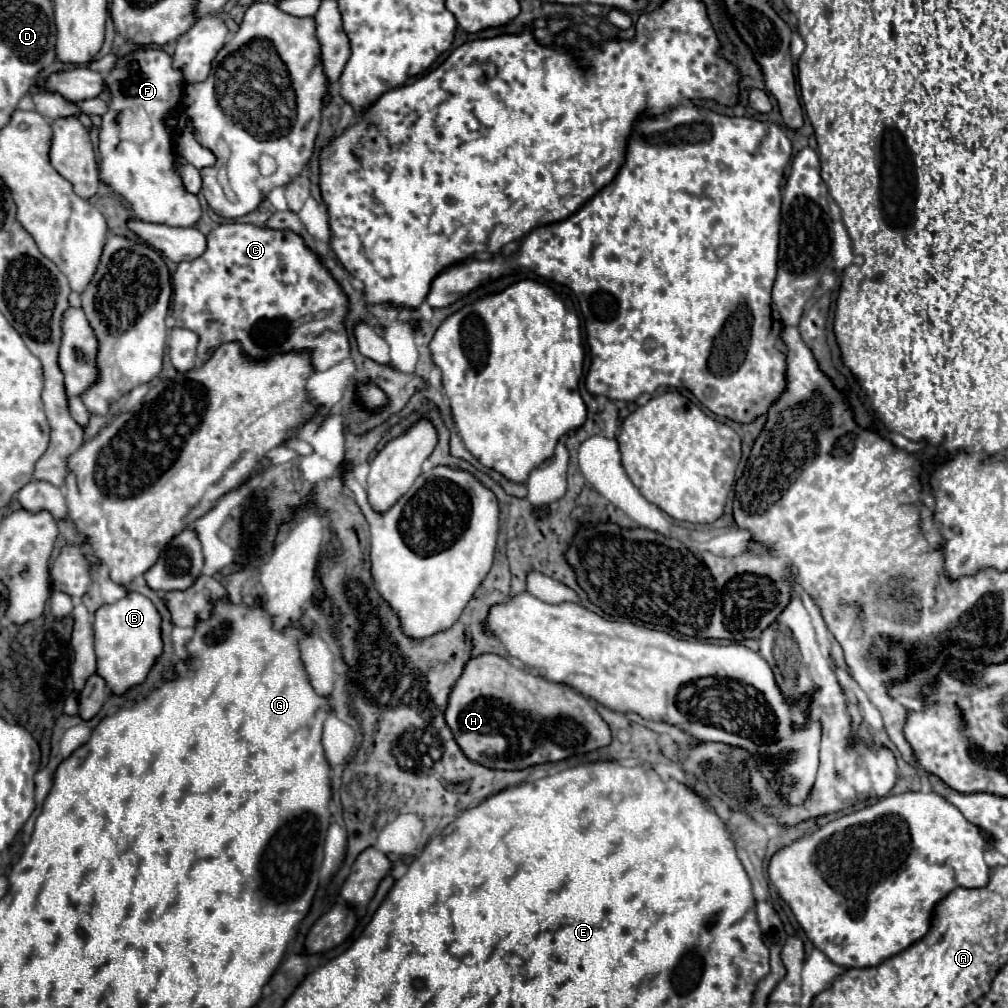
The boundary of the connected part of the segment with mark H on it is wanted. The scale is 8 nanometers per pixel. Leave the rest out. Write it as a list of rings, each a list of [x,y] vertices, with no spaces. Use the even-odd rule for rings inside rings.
[[[483,654],[467,662],[459,682],[453,686],[445,718],[467,758],[499,770],[521,770],[533,764],[563,760],[575,754],[587,754],[611,742],[609,726],[597,714],[593,700],[587,700],[565,684],[533,676],[499,654]]]

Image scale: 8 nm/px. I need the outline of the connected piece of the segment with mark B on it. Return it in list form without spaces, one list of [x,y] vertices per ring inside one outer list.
[[[127,592],[117,602],[103,604],[95,612],[93,630],[95,630],[97,674],[105,678],[113,694],[123,694],[127,688],[141,684],[163,650],[161,616],[155,610],[153,602],[139,592]]]

